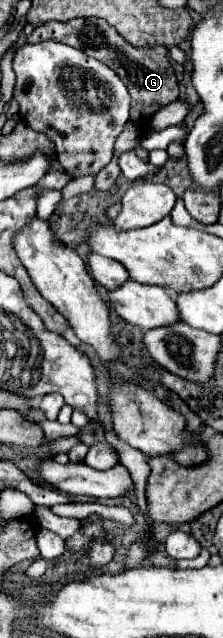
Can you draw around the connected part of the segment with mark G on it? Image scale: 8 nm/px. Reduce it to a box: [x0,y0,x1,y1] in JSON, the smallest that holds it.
[27,19,179,135]

